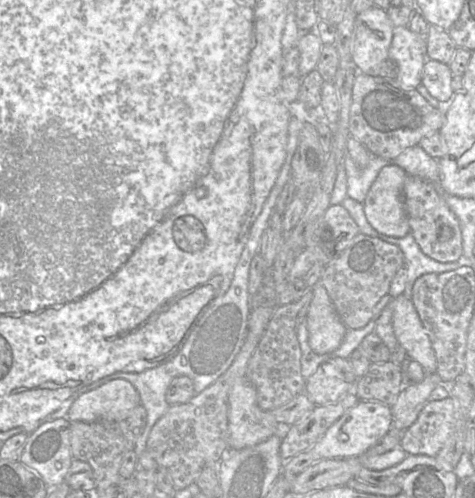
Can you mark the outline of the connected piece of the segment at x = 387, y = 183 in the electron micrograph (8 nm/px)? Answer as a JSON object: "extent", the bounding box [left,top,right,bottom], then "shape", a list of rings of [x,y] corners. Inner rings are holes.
{"extent":[363,165,411,238],"shape":[[[398,165],[384,167],[363,202],[369,223],[380,233],[401,238],[411,232],[403,197],[407,177]]]}

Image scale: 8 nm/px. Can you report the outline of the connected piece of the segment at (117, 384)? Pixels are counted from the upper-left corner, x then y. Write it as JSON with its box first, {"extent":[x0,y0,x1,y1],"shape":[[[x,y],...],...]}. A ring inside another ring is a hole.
{"extent":[68,378,140,421],"shape":[[[122,378],[112,379],[79,395],[68,411],[68,420],[121,421],[140,403],[140,395],[129,381]]]}

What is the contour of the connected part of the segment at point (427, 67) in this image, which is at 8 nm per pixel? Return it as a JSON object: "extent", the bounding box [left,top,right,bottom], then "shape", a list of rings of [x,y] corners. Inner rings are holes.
{"extent":[422,59,456,102],"shape":[[[427,59],[422,72],[422,84],[433,97],[446,102],[456,93],[452,88],[453,76],[449,64]]]}

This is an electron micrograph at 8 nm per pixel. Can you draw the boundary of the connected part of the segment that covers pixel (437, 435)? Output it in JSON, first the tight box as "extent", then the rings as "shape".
{"extent":[400,398,455,457],"shape":[[[453,398],[429,399],[416,421],[403,432],[400,446],[407,454],[435,457],[455,427]]]}

